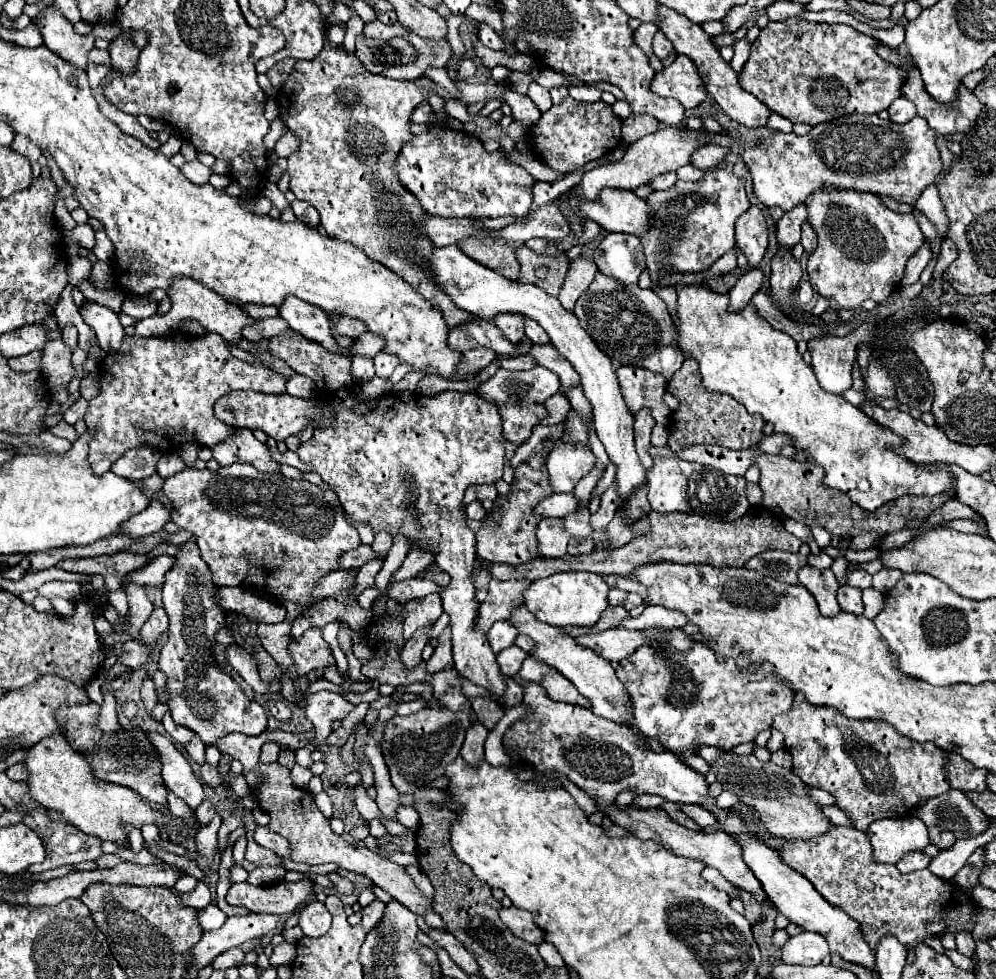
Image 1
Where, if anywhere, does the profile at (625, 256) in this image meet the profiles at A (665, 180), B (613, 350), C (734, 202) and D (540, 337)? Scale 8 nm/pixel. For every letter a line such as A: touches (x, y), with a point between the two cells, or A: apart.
A: apart
B: touches (616, 280)
C: touches (642, 251)
D: apart

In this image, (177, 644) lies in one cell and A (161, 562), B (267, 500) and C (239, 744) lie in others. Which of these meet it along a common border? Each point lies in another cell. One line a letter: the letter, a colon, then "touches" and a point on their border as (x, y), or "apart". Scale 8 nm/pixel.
A: touches (169, 571)
B: touches (205, 562)
C: touches (242, 733)

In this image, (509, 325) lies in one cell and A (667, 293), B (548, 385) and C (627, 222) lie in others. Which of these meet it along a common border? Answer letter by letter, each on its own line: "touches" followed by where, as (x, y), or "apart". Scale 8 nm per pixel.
A: apart
B: apart
C: apart

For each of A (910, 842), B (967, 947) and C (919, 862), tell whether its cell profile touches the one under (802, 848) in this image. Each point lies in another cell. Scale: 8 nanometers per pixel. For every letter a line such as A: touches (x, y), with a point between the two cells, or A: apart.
A: touches (873, 853)
B: touches (962, 929)
C: touches (908, 872)

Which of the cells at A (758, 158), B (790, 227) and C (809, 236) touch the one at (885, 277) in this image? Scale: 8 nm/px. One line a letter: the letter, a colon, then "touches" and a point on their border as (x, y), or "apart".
A: touches (843, 188)
B: touches (806, 212)
C: touches (815, 234)

